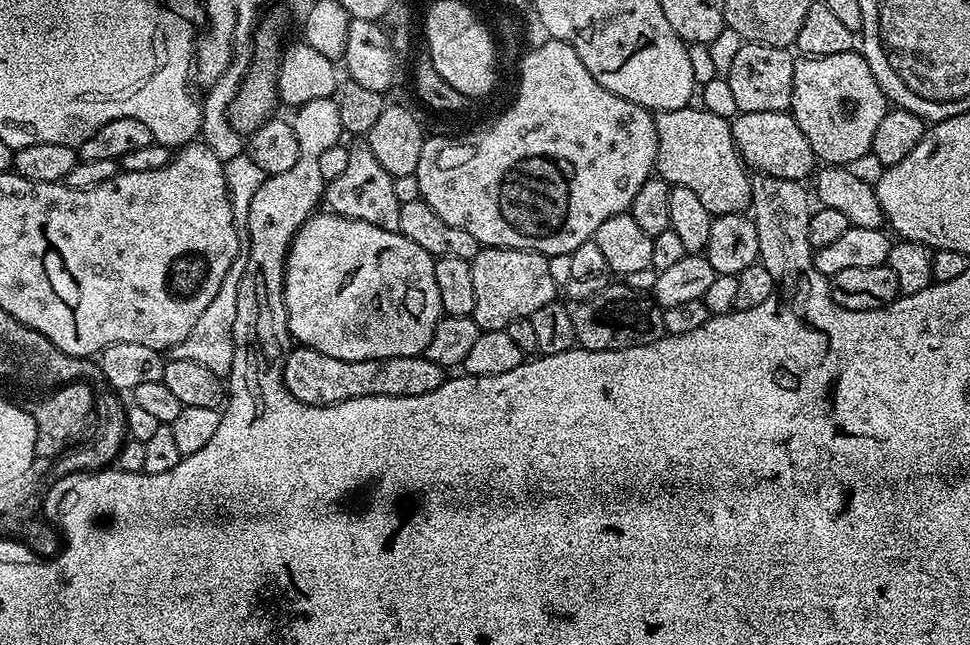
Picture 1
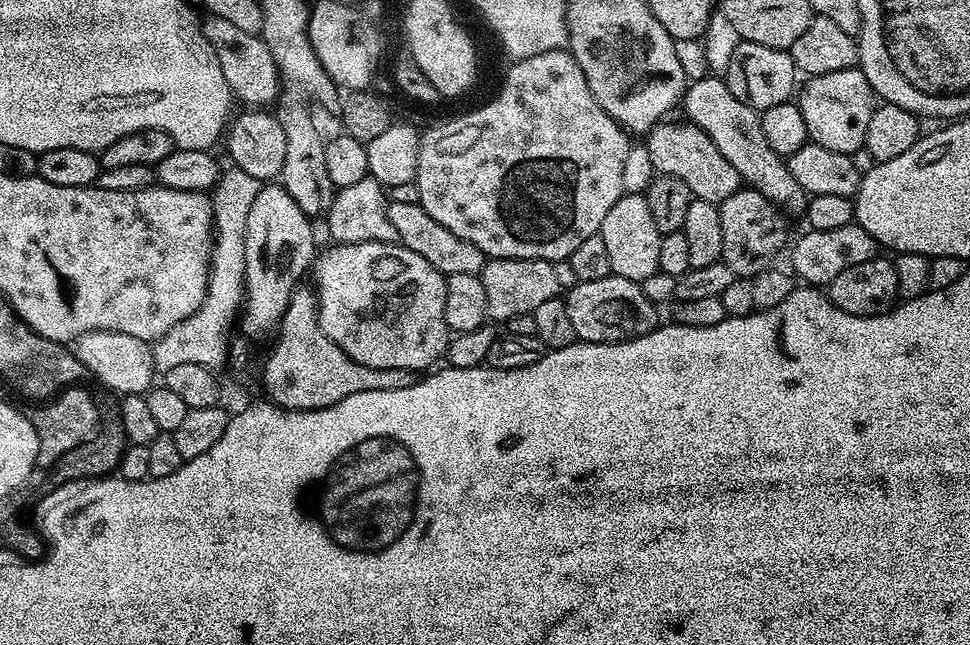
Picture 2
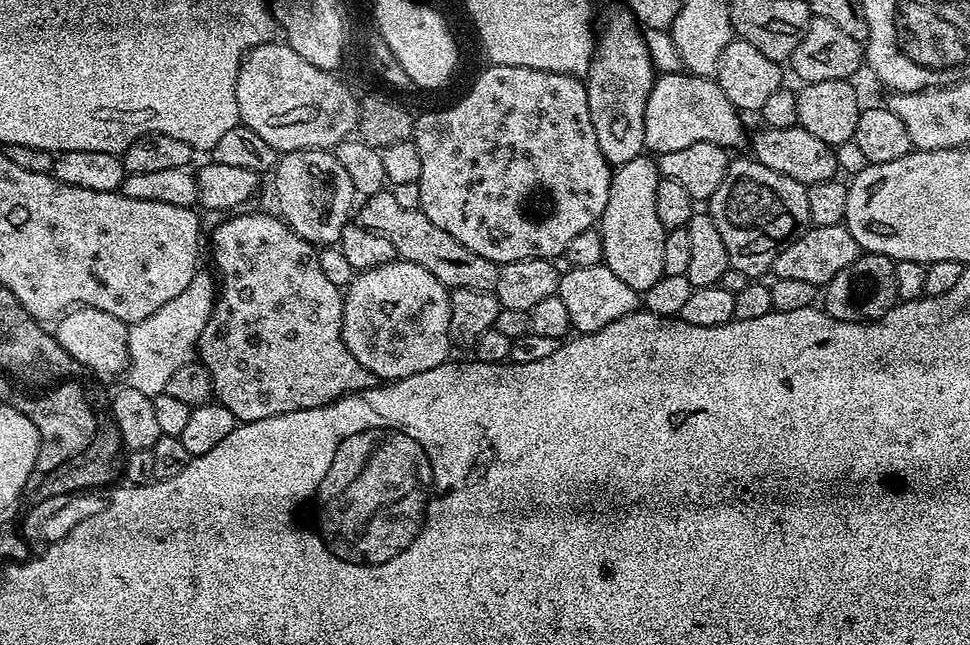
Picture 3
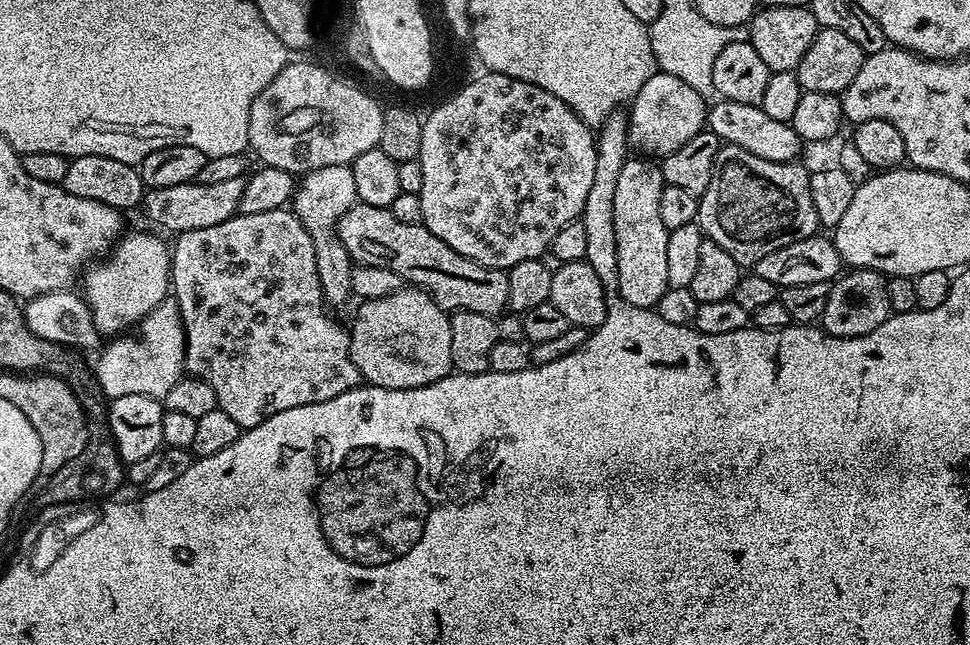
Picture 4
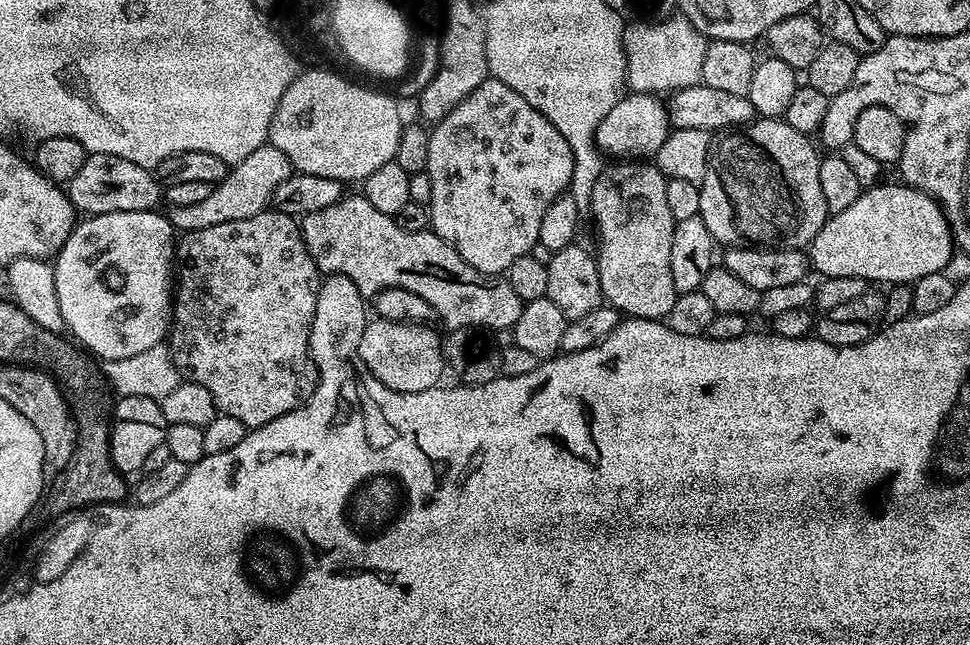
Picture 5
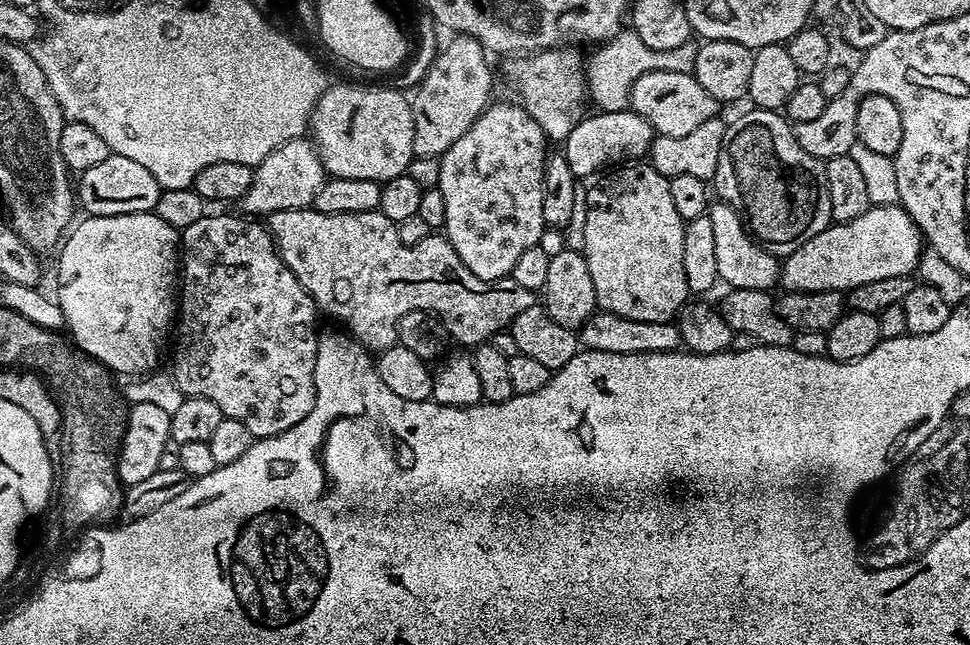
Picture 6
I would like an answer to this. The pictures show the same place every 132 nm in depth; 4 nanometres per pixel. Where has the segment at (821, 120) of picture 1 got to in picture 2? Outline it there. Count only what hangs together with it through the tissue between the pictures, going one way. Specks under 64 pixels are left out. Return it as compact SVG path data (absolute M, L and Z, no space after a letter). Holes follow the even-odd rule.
M859 67L847 68L846 70L834 70L834 74L813 76L807 83L804 93L802 93L803 88L799 93L801 96L798 96L798 103L802 110L802 122L806 122L809 141L818 146L826 146L826 150L838 150L849 154L864 147L866 126L870 126L874 107L874 93L866 74L861 72Z

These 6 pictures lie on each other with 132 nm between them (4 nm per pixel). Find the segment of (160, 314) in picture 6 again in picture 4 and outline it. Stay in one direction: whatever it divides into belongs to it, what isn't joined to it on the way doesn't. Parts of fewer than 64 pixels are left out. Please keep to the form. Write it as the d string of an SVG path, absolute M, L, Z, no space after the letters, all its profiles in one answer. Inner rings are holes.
M155 231L130 232L121 235L111 251L97 259L82 276L82 295L88 302L94 324L108 338L135 329L140 320L158 307L170 292L172 258L169 245L164 245L155 236Z

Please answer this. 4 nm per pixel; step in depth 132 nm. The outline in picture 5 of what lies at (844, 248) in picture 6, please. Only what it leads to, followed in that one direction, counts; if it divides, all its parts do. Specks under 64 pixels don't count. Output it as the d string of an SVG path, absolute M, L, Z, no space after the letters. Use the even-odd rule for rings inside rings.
M881 182L875 188L865 188L860 193L858 202L854 202L854 206L850 206L850 210L842 210L841 212L829 215L828 220L822 226L819 234L812 239L810 245L810 264L813 269L816 268L821 273L821 277L827 278L833 276L834 278L850 278L857 276L869 282L881 280L884 286L891 286L893 284L907 284L915 282L918 278L922 278L926 274L934 274L935 272L944 271L944 267L950 262L950 258L954 254L954 241L952 239L952 228L948 225L948 217L945 216L943 208L941 208L938 201L932 196L927 196L922 190L912 188L906 183L895 182L896 184L887 184Z

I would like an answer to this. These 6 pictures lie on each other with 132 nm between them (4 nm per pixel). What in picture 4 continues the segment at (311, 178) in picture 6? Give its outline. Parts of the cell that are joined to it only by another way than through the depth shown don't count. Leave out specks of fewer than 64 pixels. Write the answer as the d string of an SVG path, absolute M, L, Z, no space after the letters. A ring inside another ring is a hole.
M245 177L227 179L214 185L198 183L182 186L162 186L145 191L142 201L142 212L157 229L165 228L171 234L189 232L190 230L206 230L206 226L218 226L218 222L226 222L240 212L240 199L244 193Z

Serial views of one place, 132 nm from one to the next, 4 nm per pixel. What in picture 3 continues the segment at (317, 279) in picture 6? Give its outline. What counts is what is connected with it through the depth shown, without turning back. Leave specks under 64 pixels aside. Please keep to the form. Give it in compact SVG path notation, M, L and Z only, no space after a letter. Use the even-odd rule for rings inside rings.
M390 190L367 197L361 204L364 205L361 208L359 205L358 223L363 228L369 228L382 234L382 238L390 238L399 259L414 262L418 266L422 266L422 270L430 270L430 274L434 274L434 278L438 278L438 282L442 282L444 287L449 290L461 288L462 290L495 293L498 274L500 273L498 265L490 262L490 258L482 258L482 254L474 254L474 250L466 250L466 246L462 246L462 242L458 242L458 238L450 238L450 234L446 234L446 230L434 226L434 222L430 222L430 218L426 218L426 214L421 212L419 208L406 210L406 206L399 204Z

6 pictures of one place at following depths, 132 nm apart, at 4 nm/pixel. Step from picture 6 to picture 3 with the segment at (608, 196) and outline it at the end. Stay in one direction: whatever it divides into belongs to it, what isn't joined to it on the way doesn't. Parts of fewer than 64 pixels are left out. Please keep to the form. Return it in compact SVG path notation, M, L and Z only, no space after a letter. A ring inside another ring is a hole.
M642 154L630 162L619 165L612 174L610 198L606 198L606 210L602 210L600 215L598 227L604 251L602 262L610 270L614 270L614 274L618 274L618 278L622 278L622 282L626 282L626 286L630 286L637 294L650 290L650 286L654 286L654 282L658 282L658 278L665 275L662 261L666 247L666 230L662 222L658 222L658 209L654 206L660 179L662 179L660 169L651 155Z

